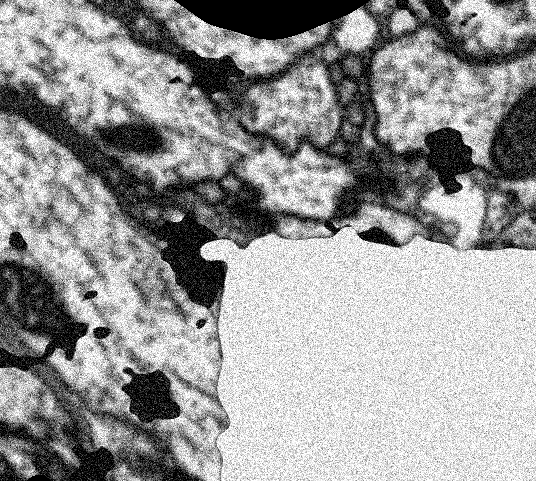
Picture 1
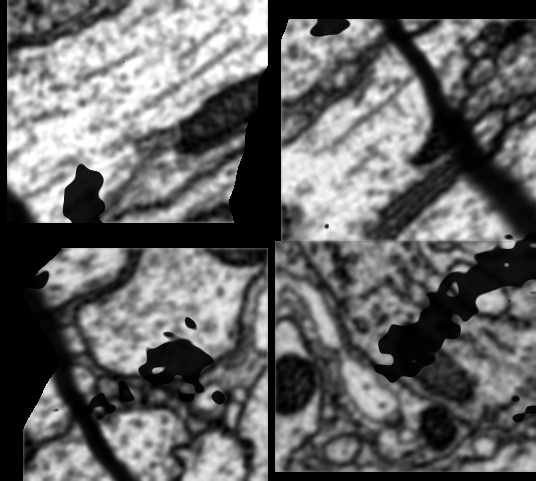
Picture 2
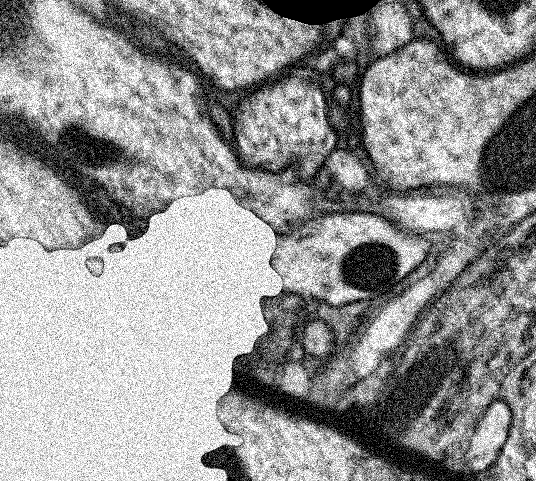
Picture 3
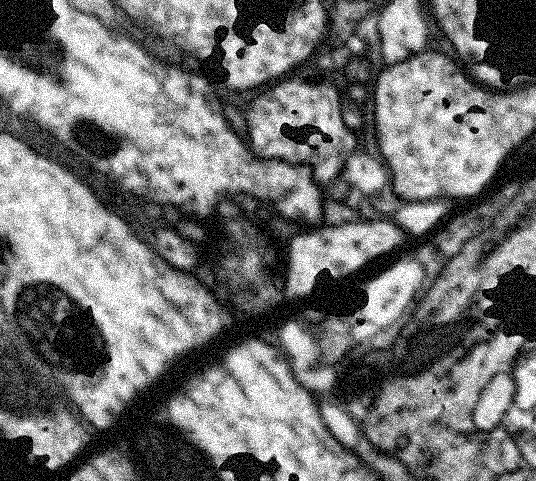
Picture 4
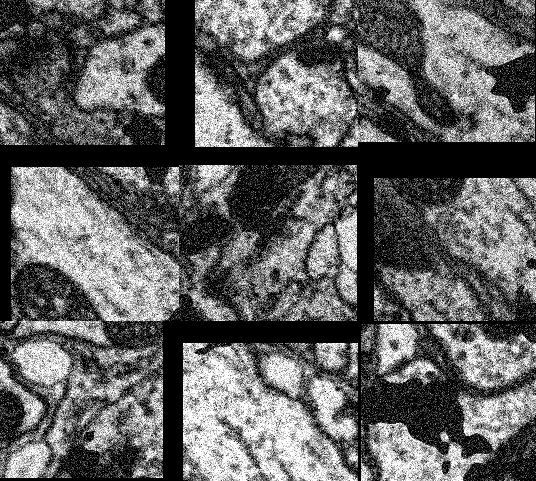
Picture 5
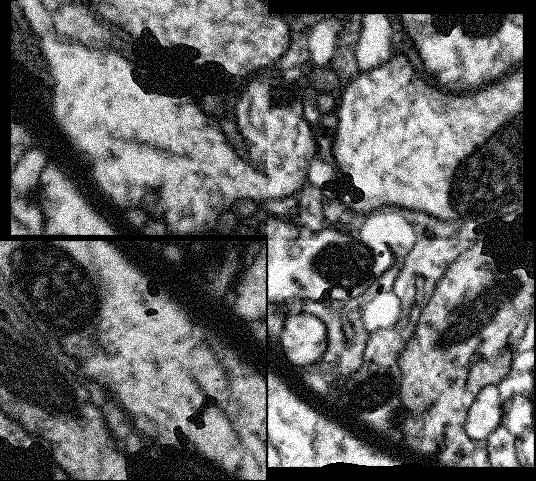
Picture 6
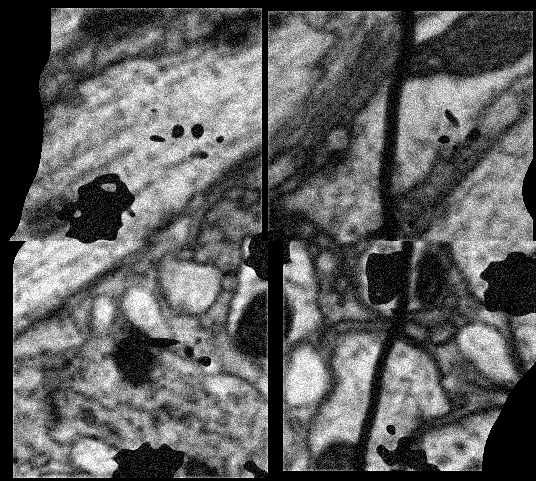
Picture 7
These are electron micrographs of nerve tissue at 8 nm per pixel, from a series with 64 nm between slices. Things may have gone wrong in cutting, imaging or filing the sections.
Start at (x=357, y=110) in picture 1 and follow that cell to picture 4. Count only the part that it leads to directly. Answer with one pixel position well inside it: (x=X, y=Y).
(x=354, y=115)

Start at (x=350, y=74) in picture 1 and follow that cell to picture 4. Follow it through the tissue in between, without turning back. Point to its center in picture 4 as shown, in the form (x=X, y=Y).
(x=358, y=72)

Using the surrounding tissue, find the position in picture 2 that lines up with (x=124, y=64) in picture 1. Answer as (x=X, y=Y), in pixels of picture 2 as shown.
(x=368, y=111)

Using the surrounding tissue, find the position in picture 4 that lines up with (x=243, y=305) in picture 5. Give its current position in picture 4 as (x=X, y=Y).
(x=415, y=449)

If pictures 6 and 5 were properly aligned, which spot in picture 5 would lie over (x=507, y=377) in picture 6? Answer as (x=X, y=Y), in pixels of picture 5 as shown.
(x=347, y=216)

